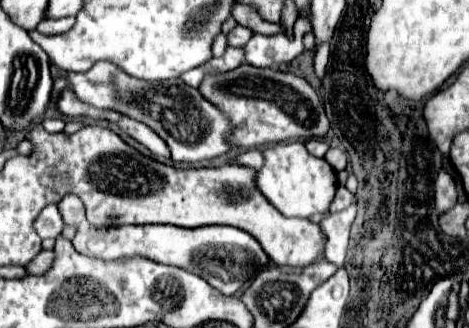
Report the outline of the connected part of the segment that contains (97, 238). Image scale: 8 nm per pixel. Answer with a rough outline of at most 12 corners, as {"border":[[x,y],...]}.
{"border":[[79,196],[59,204],[73,248],[143,256],[195,272],[231,296],[269,264],[233,226],[97,228]]}

